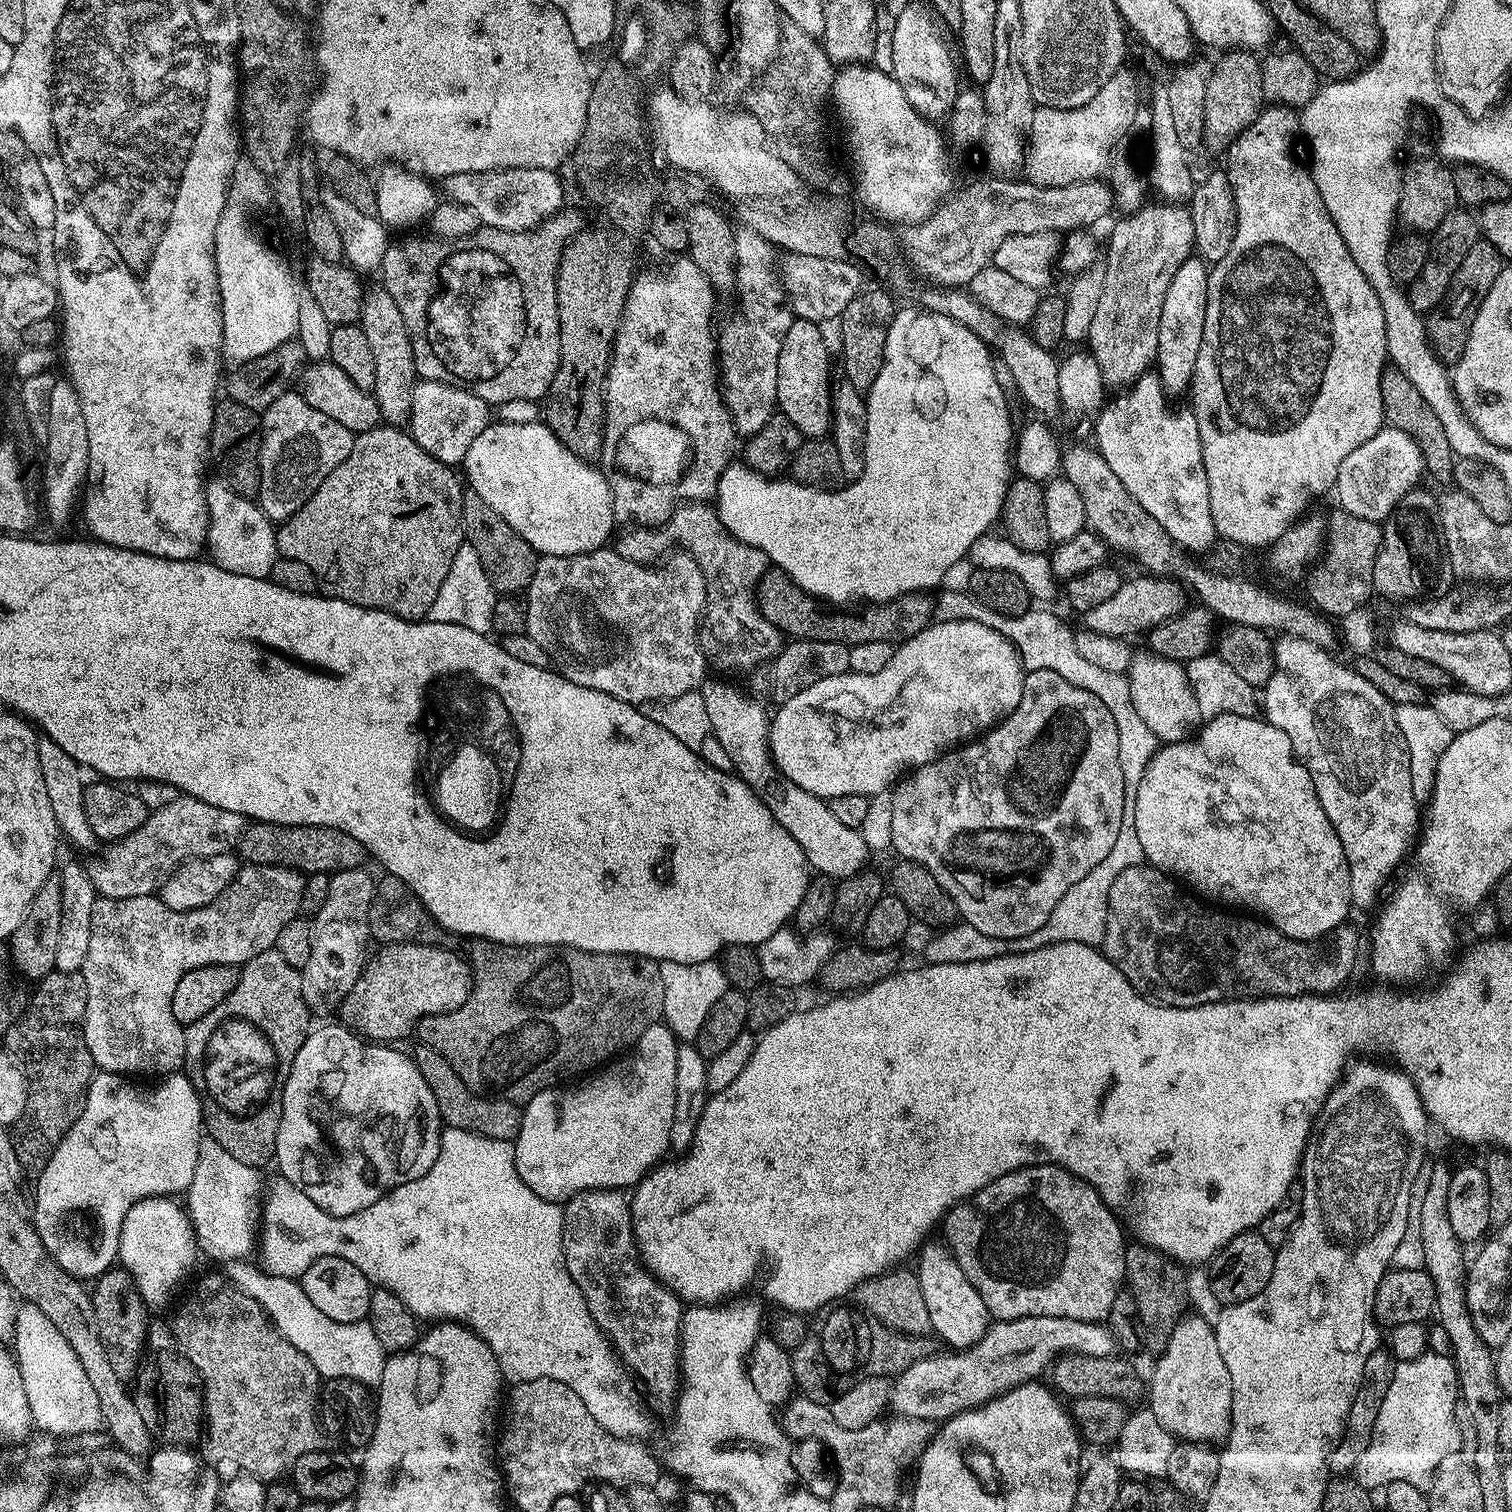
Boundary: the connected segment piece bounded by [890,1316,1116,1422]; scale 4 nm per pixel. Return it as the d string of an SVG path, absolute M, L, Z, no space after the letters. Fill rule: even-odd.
M1027 1316L1017 1320L996 1320L973 1348L953 1351L952 1356L933 1354L922 1362L914 1362L910 1370L891 1381L890 1408L897 1417L910 1420L951 1420L959 1412L971 1412L974 1408L995 1400L1003 1392L1017 1388L1047 1373L1061 1356L1106 1357L1113 1355L1116 1343L1111 1329L1103 1323L1082 1322L1065 1316Z

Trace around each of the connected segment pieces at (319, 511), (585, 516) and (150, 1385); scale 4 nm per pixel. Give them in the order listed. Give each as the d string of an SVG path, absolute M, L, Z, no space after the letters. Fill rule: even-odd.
M377 426L353 439L346 459L314 490L314 494L288 520L276 528L276 550L314 570L317 585L336 600L394 614L403 620L427 617L464 533L462 480L447 464L438 462L403 427Z
M538 420L522 424L504 421L489 423L486 430L471 442L461 467L469 489L482 498L486 506L494 510L520 537L540 550L554 554L571 552L574 556L596 552L608 542L612 526L616 524L612 495L603 473L566 450L549 430L547 423Z
M156 1319L149 1323L146 1355L134 1381L134 1399L153 1441L161 1440L164 1446L192 1446L188 1444L194 1443L206 1428L204 1390L196 1367L169 1332L167 1323Z

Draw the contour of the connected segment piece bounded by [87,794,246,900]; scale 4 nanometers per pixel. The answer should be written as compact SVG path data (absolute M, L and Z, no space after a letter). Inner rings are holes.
M180 794L177 797L177 800L166 801L161 808L153 807L148 813L146 822L142 822L138 830L134 830L126 838L111 841L105 847L108 849L93 864L87 865L88 876L100 896L109 896L115 900L151 896L157 891L165 873L177 862L185 858L223 856L231 853L239 845L246 827L245 817L234 814L234 810L218 810L218 806L210 806L210 802L202 802L193 796Z

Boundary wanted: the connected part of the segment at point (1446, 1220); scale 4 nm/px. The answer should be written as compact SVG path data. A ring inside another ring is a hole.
M1437 1163L1430 1174L1430 1186L1426 1186L1426 1195L1422 1197L1420 1229L1422 1230L1422 1250L1426 1253L1423 1269L1430 1274L1430 1278L1434 1282L1434 1290L1436 1291L1435 1319L1446 1330L1446 1334L1450 1334L1450 1342L1454 1342L1454 1354L1451 1358L1452 1365L1456 1367L1456 1387L1459 1399L1462 1401L1463 1411L1464 1408L1468 1411L1466 1419L1472 1424L1475 1433L1480 1432L1480 1445L1478 1448L1484 1448L1484 1464L1492 1464L1492 1459L1500 1455L1500 1448L1492 1448L1492 1444L1498 1444L1498 1410L1500 1409L1502 1393L1496 1377L1496 1362L1493 1349L1489 1348L1486 1341L1478 1334L1468 1309L1470 1276L1466 1271L1466 1264L1464 1268L1465 1245L1454 1234L1454 1229L1450 1226L1450 1214L1446 1210L1446 1202L1450 1195L1451 1177L1450 1168ZM1484 1432L1488 1432L1488 1436L1492 1436L1492 1440L1484 1440Z

